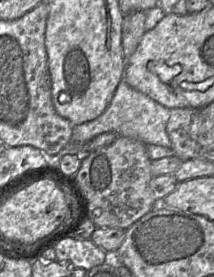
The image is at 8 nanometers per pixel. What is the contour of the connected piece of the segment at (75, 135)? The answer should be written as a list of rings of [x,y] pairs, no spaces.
[[[122,79],[111,102],[100,116],[73,126],[71,144],[85,144],[101,133],[113,131],[118,136],[130,137],[145,143],[148,157],[156,160],[173,154],[172,143],[166,130],[169,117],[169,108],[133,89]]]

